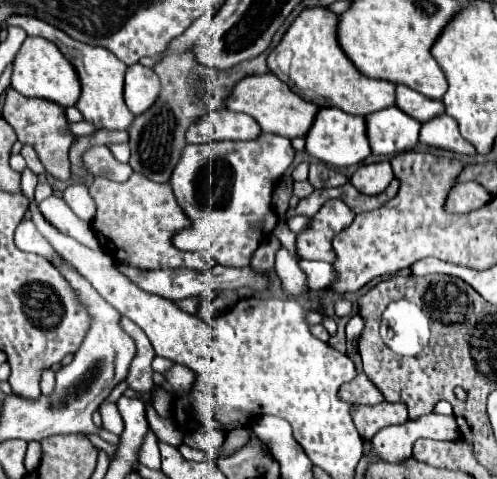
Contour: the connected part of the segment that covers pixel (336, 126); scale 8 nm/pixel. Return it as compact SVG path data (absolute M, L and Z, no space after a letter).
M324 107L316 113L314 123L310 131L306 133L306 151L320 159L322 163L334 165L334 167L352 167L360 165L370 155L370 145L366 139L366 123L360 115L344 113L336 107Z

